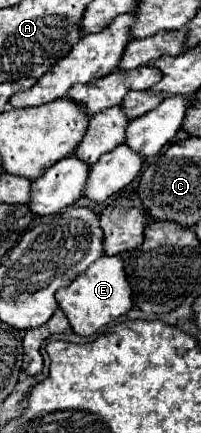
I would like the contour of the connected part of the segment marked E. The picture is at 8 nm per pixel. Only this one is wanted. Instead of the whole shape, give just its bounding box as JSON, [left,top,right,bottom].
[56,255,132,337]

